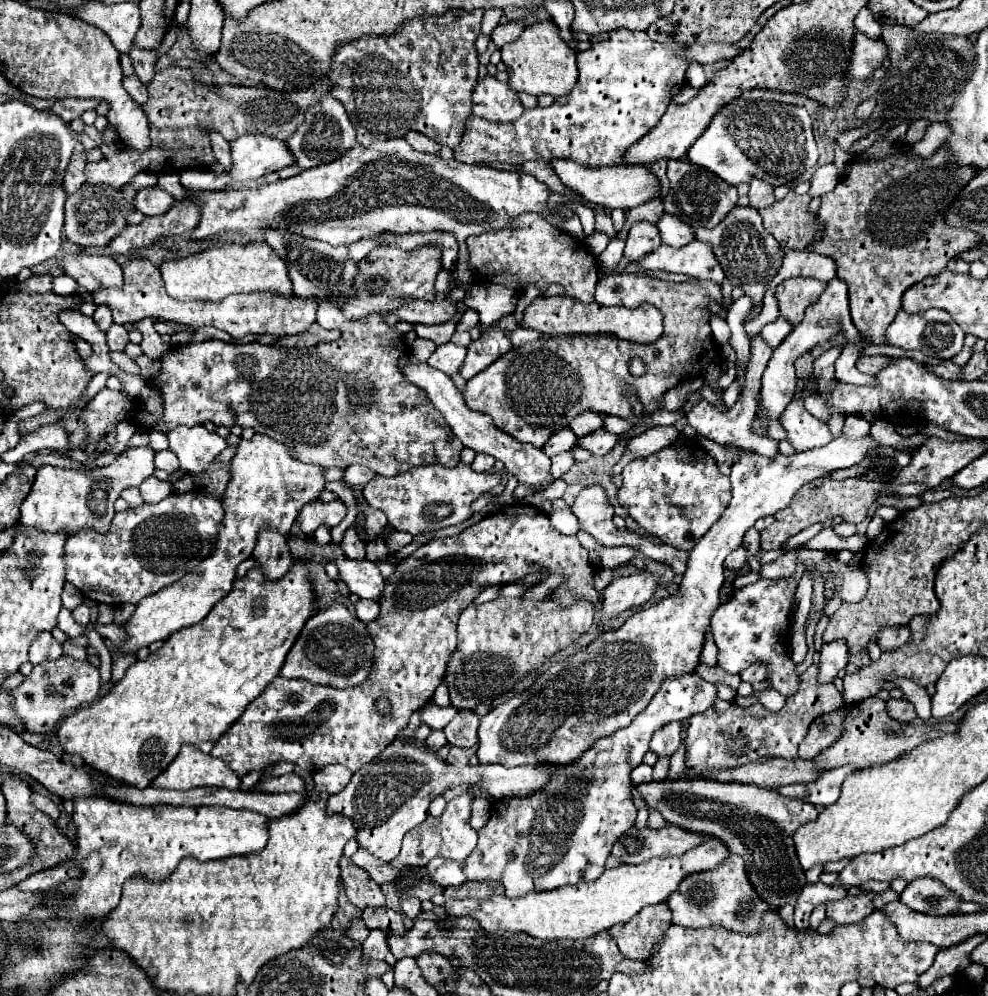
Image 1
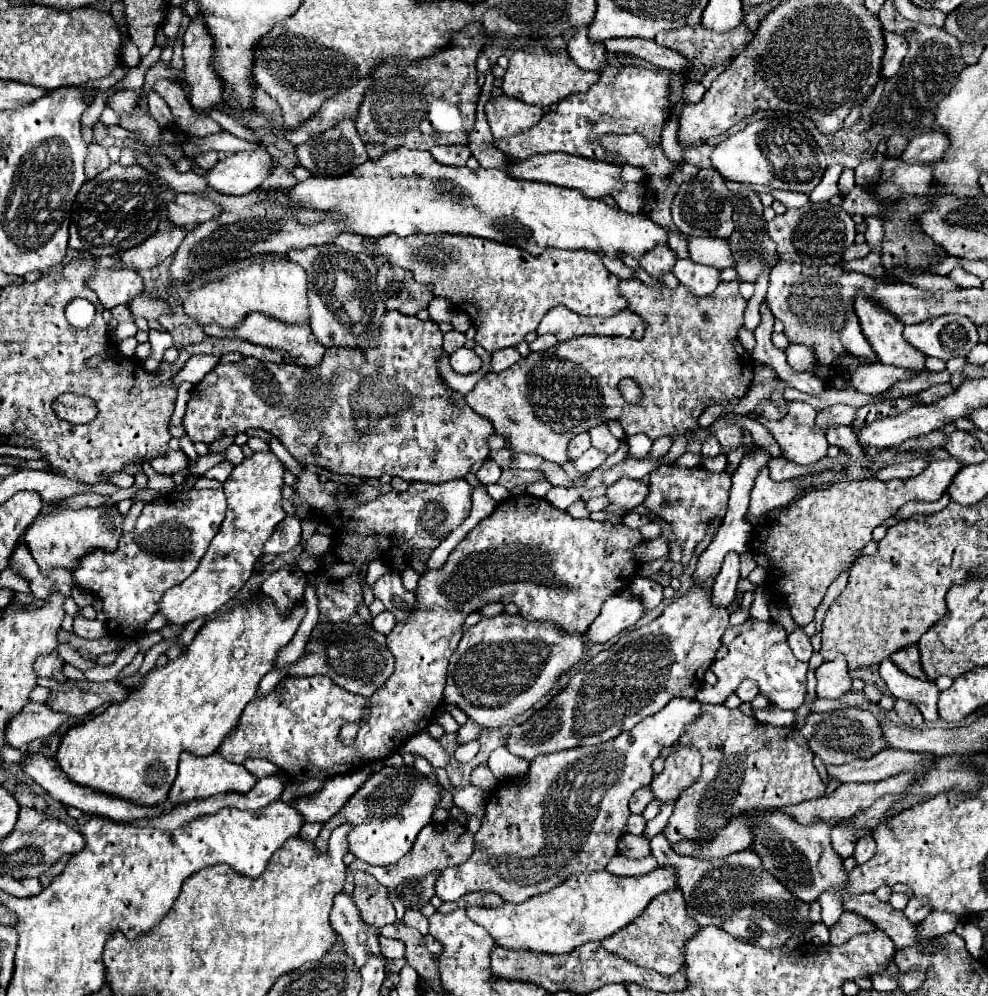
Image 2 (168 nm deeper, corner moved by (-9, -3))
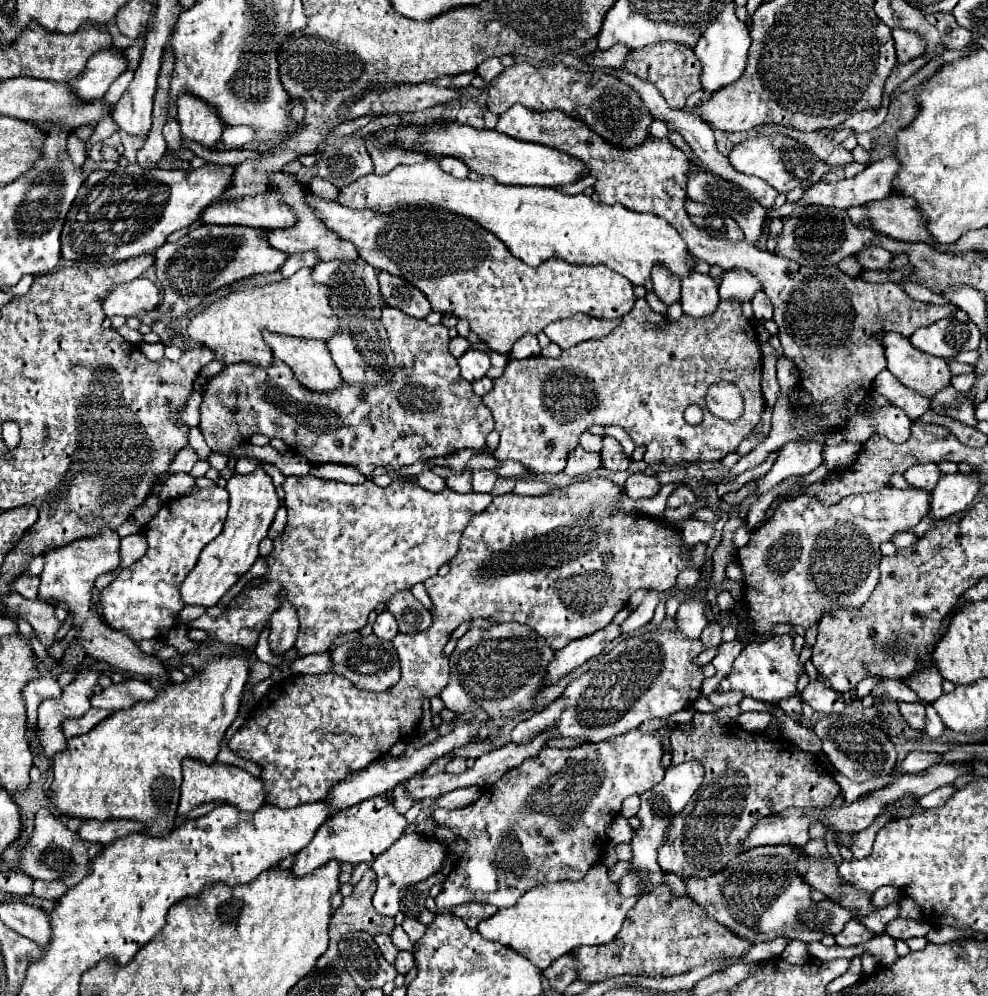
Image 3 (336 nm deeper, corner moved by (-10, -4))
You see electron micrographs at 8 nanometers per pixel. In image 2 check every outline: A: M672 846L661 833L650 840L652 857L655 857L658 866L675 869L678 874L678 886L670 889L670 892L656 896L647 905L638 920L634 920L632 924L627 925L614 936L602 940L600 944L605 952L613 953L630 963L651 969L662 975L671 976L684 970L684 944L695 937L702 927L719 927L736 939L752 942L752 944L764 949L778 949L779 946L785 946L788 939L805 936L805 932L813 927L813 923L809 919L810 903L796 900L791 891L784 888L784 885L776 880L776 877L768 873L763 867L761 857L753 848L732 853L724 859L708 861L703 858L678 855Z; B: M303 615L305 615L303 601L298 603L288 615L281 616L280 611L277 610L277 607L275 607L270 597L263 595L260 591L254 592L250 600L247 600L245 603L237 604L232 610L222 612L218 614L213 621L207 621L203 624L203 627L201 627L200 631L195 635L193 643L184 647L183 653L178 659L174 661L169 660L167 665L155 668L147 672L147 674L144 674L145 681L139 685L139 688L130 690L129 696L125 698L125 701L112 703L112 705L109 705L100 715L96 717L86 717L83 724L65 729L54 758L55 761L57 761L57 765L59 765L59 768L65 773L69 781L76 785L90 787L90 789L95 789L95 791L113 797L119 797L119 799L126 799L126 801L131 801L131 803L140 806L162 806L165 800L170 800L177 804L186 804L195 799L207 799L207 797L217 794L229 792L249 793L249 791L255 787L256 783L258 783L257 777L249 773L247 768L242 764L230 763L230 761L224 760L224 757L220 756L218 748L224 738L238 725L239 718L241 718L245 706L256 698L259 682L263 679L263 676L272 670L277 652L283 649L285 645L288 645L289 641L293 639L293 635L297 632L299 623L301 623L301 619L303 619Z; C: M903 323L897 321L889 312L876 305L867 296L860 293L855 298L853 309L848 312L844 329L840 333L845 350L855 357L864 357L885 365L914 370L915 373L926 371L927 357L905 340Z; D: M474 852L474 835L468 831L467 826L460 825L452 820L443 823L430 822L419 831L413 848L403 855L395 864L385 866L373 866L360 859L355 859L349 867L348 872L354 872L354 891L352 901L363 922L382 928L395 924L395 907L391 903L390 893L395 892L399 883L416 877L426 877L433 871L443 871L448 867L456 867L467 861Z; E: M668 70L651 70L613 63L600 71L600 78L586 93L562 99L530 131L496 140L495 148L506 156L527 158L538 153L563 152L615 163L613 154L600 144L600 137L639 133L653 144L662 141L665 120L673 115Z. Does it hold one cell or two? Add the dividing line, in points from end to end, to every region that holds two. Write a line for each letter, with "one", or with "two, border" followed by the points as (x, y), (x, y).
A: two, border (678, 885), (683, 895), (686, 912), (701, 927)
B: two, border (217, 750), (206, 755), (184, 751), (179, 756), (177, 773), (168, 790), (168, 799)
C: two, border (853, 309), (860, 331), (876, 356), (876, 360)
D: two, border (354, 872), (356, 870), (365, 870), (389, 893)
E: one

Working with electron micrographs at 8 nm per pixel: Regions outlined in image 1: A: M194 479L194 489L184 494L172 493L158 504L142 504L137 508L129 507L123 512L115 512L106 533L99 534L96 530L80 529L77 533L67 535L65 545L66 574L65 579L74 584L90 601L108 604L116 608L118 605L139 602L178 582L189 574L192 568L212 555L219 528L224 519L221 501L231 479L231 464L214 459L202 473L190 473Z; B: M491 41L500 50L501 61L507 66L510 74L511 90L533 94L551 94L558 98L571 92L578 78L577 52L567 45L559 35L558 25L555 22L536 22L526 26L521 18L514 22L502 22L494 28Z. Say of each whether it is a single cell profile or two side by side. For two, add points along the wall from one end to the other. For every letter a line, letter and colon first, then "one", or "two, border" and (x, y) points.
A: two, border (191, 492), (208, 493), (220, 501)
B: two, border (525, 25), (519, 36), (507, 42), (500, 50)

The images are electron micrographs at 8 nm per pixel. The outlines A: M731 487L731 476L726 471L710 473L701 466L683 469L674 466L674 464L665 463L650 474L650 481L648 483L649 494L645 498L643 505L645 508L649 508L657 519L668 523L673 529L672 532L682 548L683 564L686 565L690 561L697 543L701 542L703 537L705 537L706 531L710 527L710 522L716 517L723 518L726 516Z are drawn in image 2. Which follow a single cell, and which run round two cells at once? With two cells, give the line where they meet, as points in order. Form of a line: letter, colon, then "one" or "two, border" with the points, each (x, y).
A: one

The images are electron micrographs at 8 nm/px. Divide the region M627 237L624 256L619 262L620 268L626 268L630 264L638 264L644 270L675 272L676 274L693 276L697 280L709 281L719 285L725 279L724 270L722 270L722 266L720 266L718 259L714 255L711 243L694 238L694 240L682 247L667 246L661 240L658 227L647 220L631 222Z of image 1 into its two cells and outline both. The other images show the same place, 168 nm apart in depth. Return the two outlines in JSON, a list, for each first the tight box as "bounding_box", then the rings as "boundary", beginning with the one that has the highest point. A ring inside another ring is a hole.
[{"bounding_box":[623,220,663,261],"boundary":[[[647,220],[631,222],[627,237],[623,255],[631,261],[642,259],[663,244],[658,227]]]},{"bounding_box":[619,238,725,285],"boundary":[[[697,238],[682,247],[667,246],[663,243],[653,253],[646,254],[638,261],[631,261],[630,258],[623,256],[619,264],[620,268],[638,264],[644,270],[675,272],[719,285],[725,279],[724,270],[714,255],[711,243]]]}]

